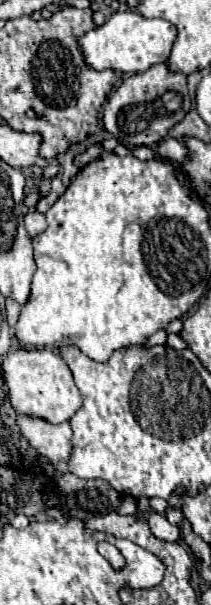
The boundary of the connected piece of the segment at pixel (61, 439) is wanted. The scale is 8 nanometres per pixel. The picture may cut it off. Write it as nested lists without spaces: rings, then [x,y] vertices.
[[[18,416],[18,426],[22,436],[52,464],[68,462],[68,456],[72,454],[72,428],[68,422],[54,426],[40,418]]]

